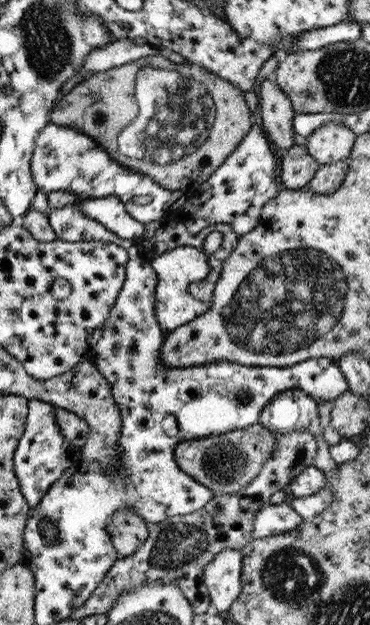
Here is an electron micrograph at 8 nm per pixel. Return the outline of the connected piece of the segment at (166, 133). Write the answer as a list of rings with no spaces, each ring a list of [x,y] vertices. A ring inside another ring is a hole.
[[[160,54],[152,57],[142,57],[138,60],[129,62],[122,66],[116,66],[106,71],[93,74],[89,79],[81,81],[62,99],[57,101],[54,109],[50,113],[49,122],[61,126],[69,126],[77,131],[85,133],[89,138],[95,140],[113,160],[122,164],[133,171],[150,176],[157,184],[163,188],[173,191],[190,191],[197,184],[205,182],[219,168],[225,159],[237,148],[237,145],[247,136],[252,127],[250,118],[253,114],[249,111],[245,103],[244,91],[231,84],[228,80],[219,78],[213,72],[203,69],[201,66],[193,63],[173,64],[169,59]]]

